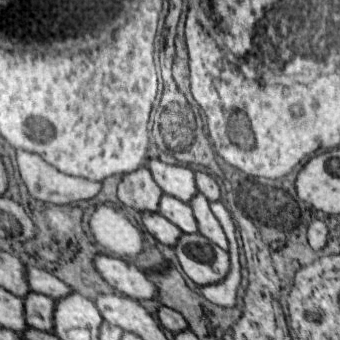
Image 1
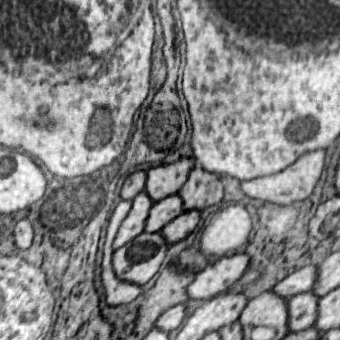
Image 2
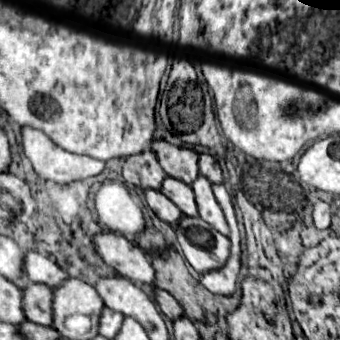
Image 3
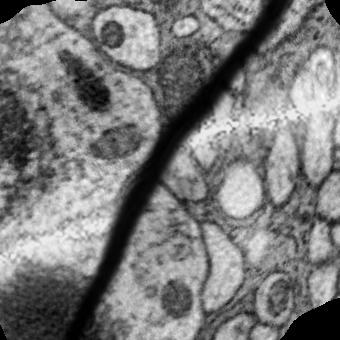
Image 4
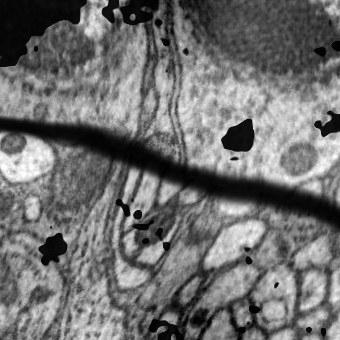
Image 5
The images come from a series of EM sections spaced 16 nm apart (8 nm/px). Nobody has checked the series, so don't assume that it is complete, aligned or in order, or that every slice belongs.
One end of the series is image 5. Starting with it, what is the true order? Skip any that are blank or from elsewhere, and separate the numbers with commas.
5, 4, 3, 2, 1

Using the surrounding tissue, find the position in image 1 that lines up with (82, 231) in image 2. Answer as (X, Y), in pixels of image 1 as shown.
(257, 231)

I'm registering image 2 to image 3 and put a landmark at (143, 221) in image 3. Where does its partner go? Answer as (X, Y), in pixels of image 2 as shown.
(203, 241)

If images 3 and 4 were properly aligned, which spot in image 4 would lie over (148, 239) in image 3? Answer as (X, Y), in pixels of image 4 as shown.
(250, 145)

